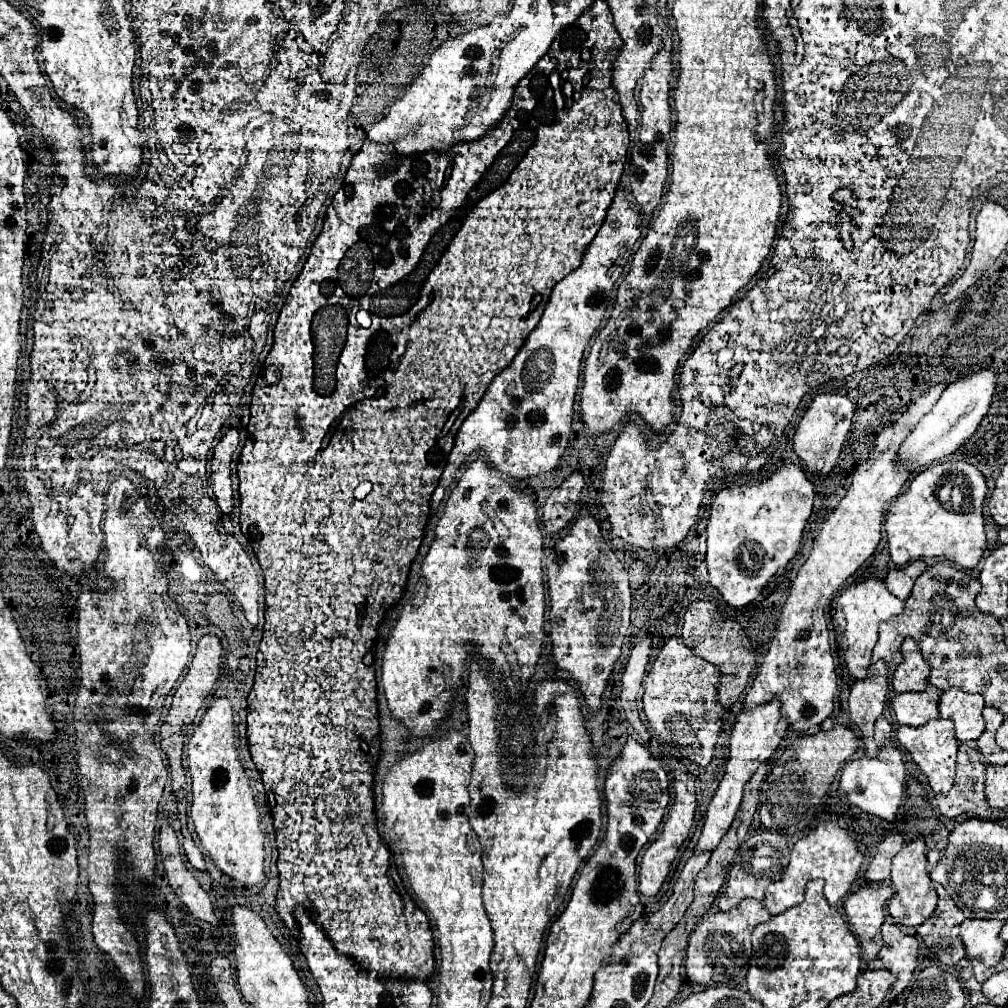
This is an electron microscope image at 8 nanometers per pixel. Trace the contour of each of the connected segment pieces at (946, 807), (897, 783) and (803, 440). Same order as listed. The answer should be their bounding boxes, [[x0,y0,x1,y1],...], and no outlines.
[[937,745,991,817],[841,748,905,817],[793,393,853,475]]

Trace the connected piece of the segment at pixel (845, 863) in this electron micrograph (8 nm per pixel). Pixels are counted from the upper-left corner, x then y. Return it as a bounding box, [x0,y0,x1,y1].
[763,821,863,915]

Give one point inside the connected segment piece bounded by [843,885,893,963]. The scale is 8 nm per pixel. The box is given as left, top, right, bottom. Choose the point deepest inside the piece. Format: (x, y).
(865, 909)

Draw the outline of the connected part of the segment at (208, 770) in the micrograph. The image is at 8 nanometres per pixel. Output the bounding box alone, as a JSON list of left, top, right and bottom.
[187,697,263,885]

